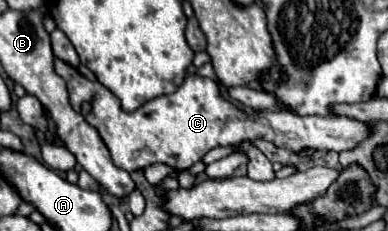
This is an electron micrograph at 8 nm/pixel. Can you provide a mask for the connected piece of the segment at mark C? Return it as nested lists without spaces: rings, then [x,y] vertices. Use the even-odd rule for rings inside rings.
[[[55,57],[53,61],[55,73],[67,83],[69,103],[81,113],[83,101],[91,101],[91,111],[85,113],[85,121],[97,129],[103,143],[107,145],[111,159],[117,167],[125,171],[145,169],[153,163],[165,163],[175,171],[185,171],[193,163],[201,161],[203,155],[219,145],[235,145],[241,141],[265,139],[275,147],[289,149],[293,153],[301,153],[305,149],[311,151],[345,151],[353,149],[359,141],[369,135],[369,125],[363,121],[355,121],[349,117],[319,117],[309,115],[301,117],[293,111],[253,111],[245,113],[235,107],[219,93],[219,85],[213,79],[199,77],[191,73],[185,77],[183,85],[169,95],[155,97],[147,101],[133,113],[125,113],[119,105],[119,99],[103,87],[99,81],[85,79],[75,67]]]

